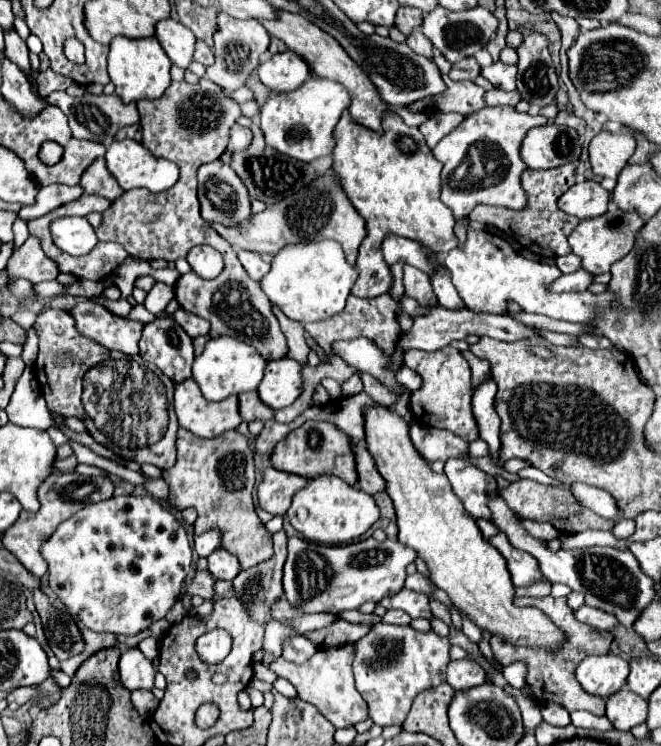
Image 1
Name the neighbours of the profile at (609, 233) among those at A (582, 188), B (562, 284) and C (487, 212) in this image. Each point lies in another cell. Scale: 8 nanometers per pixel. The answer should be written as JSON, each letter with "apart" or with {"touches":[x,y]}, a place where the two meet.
{"A":{"touches":[596,216]},"B":{"touches":[588,271]},"C":{"touches":[570,233]}}

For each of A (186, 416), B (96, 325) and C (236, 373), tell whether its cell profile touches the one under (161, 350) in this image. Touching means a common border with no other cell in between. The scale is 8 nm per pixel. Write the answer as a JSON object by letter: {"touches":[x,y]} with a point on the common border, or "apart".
{"A":{"touches":[183,380]},"B":{"touches":[139,339]},"C":{"touches":[191,366]}}

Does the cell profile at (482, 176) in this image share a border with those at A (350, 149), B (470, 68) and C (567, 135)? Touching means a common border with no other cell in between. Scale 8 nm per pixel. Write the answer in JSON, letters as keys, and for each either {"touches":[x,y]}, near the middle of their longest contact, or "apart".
{"A":{"touches":[440,185]},"B":"apart","C":{"touches":[524,138]}}

